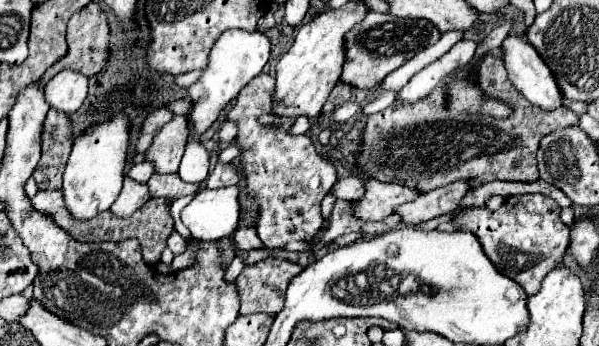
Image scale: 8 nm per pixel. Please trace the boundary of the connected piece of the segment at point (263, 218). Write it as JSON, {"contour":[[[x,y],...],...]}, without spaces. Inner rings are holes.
{"contour":[[[260,73],[240,91],[232,111],[228,113],[228,121],[238,125],[236,145],[242,151],[238,167],[246,175],[246,195],[256,201],[260,213],[256,231],[268,249],[284,247],[288,241],[304,241],[314,237],[322,227],[320,203],[338,179],[334,165],[316,153],[312,137],[288,133],[296,119],[280,117],[272,111],[274,83],[274,77]],[[262,113],[274,117],[272,127],[264,127],[258,121]]]}

